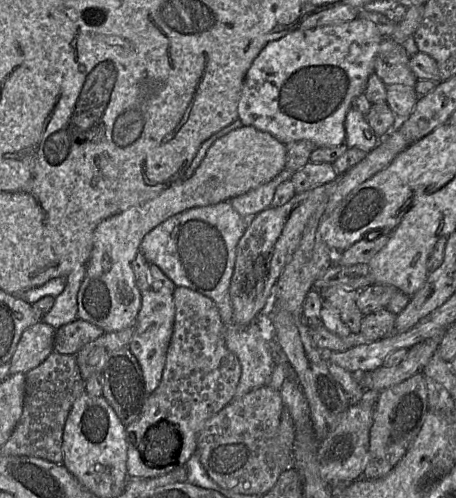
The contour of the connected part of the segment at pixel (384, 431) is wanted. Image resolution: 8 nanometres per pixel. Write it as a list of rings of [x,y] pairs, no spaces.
[[[422,372],[380,392],[374,407],[367,463],[362,478],[383,478],[393,470],[420,431],[428,411],[427,388]]]

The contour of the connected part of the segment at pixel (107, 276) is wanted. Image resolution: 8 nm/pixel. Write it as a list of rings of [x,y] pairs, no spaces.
[[[244,125],[217,139],[190,178],[176,181],[157,197],[101,221],[94,231],[93,249],[86,264],[86,274],[77,295],[77,319],[85,320],[98,326],[105,333],[135,326],[136,318],[141,308],[142,295],[135,283],[132,262],[139,252],[144,236],[175,214],[193,207],[229,201],[271,181],[285,169],[286,157],[286,145],[268,132],[258,130],[253,126]]]

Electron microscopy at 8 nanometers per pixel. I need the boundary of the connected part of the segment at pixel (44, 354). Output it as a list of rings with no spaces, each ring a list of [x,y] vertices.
[[[40,320],[21,335],[10,360],[9,375],[26,374],[39,366],[53,351],[56,330]]]

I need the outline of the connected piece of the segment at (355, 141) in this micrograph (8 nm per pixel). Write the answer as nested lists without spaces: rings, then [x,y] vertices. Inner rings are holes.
[[[351,108],[345,118],[345,144],[348,148],[372,151],[380,139],[368,124],[366,116]]]

